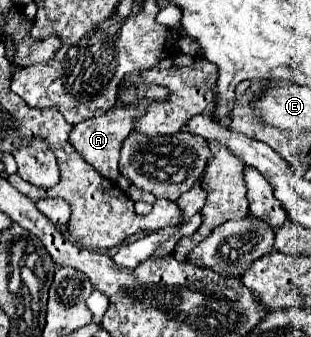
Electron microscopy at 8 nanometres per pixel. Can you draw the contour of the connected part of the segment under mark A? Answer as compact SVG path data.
M134 70L130 74L126 74L118 86L118 96L122 94L124 88L136 88L138 92L138 98L132 102L132 104L124 104L118 102L100 118L90 118L90 120L84 120L80 124L76 124L70 132L70 142L74 144L74 148L78 148L78 152L94 166L94 170L98 174L102 174L104 178L108 178L110 182L116 182L118 180L118 156L120 156L120 144L122 140L134 130L134 124L146 114L148 106L152 102L166 102L168 96L170 96L170 90L164 88L164 86L158 86L158 84L146 84L146 80L140 78L140 70Z

